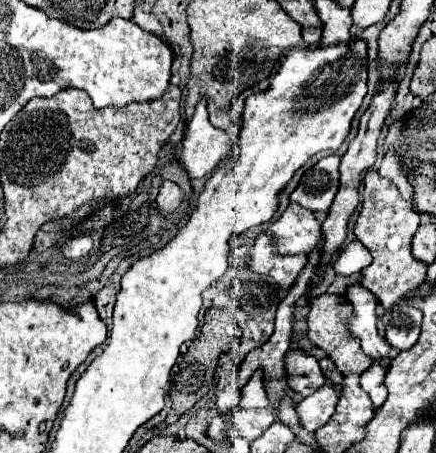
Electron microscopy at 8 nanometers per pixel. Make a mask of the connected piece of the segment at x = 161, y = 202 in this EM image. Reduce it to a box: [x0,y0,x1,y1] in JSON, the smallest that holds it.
[156,180,182,214]

